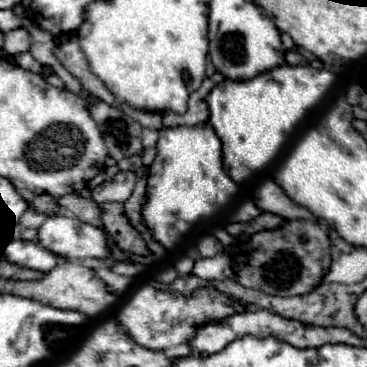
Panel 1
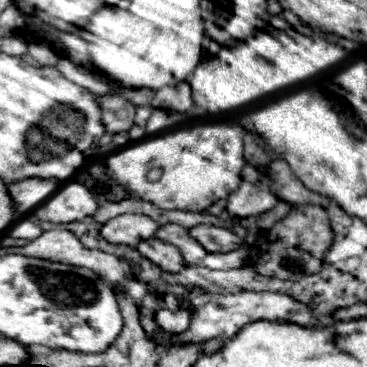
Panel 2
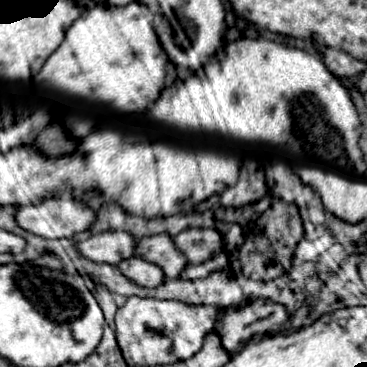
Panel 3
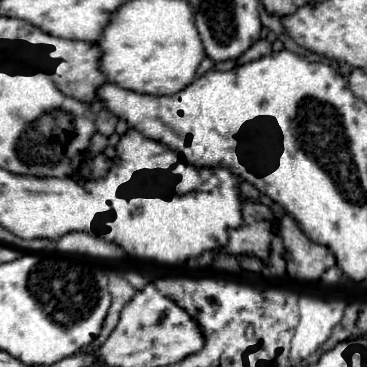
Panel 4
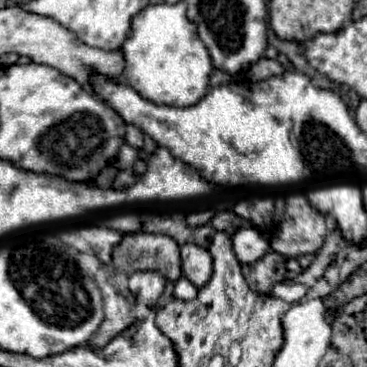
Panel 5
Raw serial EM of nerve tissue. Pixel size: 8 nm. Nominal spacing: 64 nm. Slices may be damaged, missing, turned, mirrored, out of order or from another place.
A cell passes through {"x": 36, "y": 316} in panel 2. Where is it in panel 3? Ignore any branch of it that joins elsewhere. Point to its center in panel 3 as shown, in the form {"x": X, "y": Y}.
{"x": 36, "y": 315}

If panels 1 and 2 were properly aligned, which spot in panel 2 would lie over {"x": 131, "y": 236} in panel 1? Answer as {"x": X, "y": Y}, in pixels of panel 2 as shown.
{"x": 107, "y": 184}

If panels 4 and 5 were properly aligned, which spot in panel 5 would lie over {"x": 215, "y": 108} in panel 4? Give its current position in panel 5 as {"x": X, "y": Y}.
{"x": 232, "y": 124}

